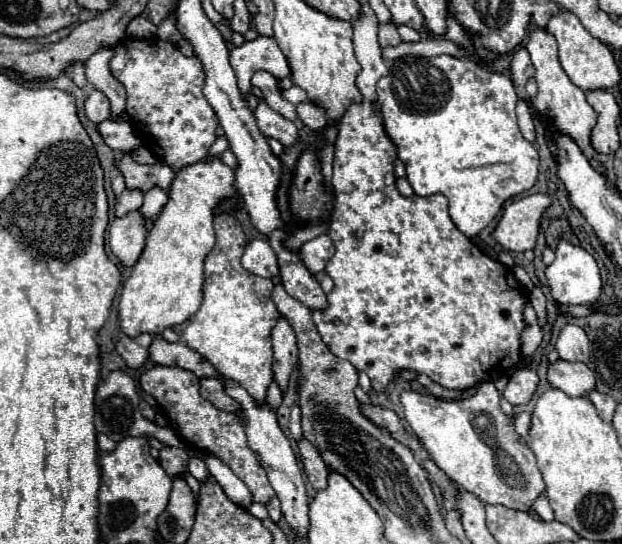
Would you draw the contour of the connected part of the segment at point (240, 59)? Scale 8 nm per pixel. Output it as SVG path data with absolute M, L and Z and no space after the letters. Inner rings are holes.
M258 36L252 42L244 42L238 48L230 50L230 66L236 72L238 78L238 88L242 96L246 98L252 84L250 78L258 70L266 70L276 78L286 78L290 76L290 68L286 62L286 56L278 48L274 38L264 38Z

